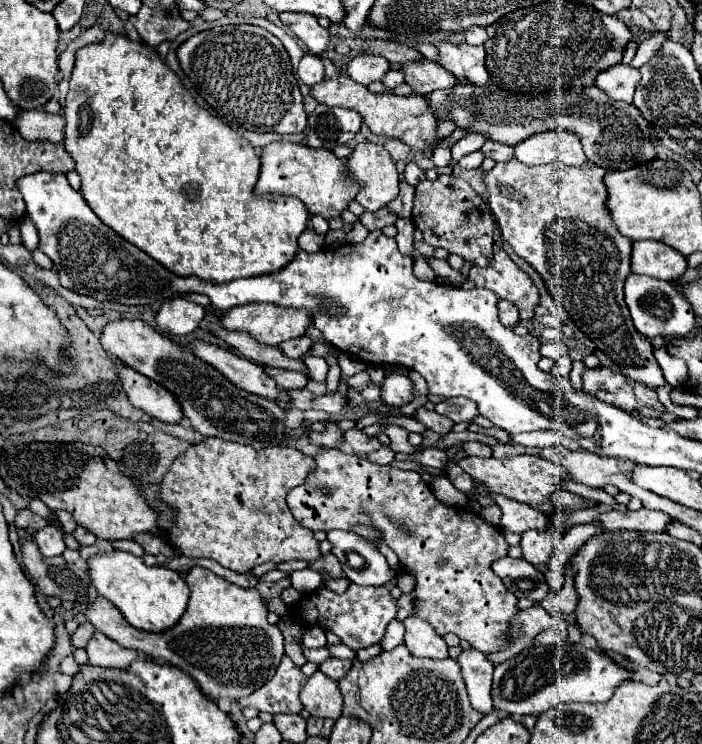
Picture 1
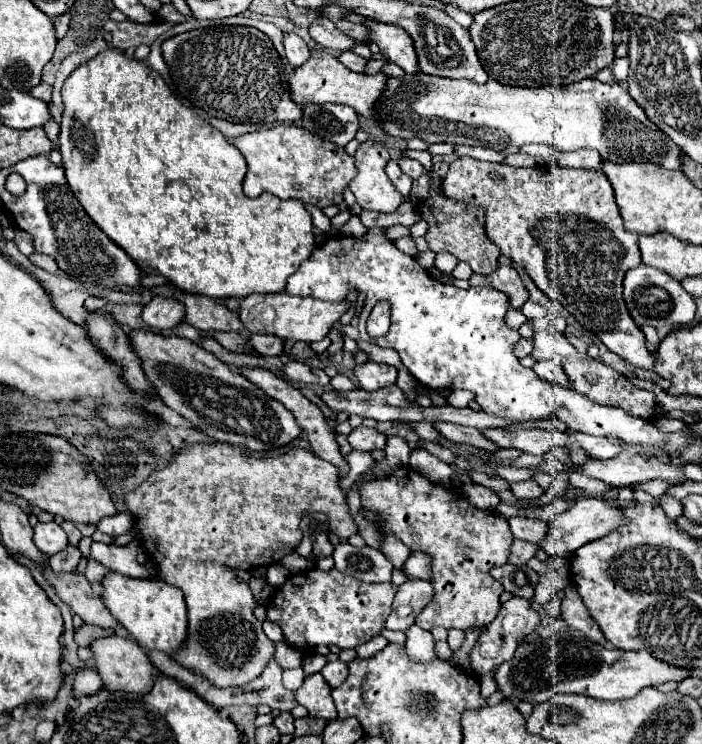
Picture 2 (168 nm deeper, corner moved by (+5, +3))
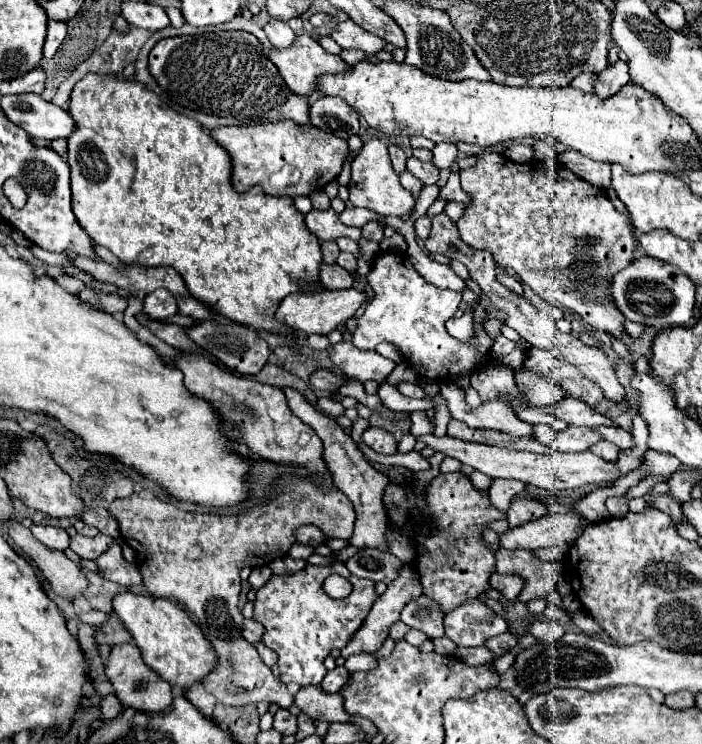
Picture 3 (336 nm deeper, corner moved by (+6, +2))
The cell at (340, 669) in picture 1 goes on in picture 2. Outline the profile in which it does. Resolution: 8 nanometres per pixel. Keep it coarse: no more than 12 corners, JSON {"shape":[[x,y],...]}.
{"shape":[[328,662],[320,674],[330,688],[336,688],[348,676],[348,664]]}

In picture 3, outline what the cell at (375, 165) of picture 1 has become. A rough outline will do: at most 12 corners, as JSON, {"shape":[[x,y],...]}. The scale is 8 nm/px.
{"shape":[[369,139],[351,161],[349,201],[383,217],[415,207],[387,145]]}

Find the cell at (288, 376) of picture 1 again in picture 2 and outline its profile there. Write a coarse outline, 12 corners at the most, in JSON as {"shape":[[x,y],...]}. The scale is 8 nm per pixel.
{"shape":[[288,362],[282,372],[298,384],[330,384],[324,370]]}

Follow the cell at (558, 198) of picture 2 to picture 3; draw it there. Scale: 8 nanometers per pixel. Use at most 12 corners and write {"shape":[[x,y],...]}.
{"shape":[[491,153],[457,221],[541,299],[625,339],[639,241],[559,161]]}

